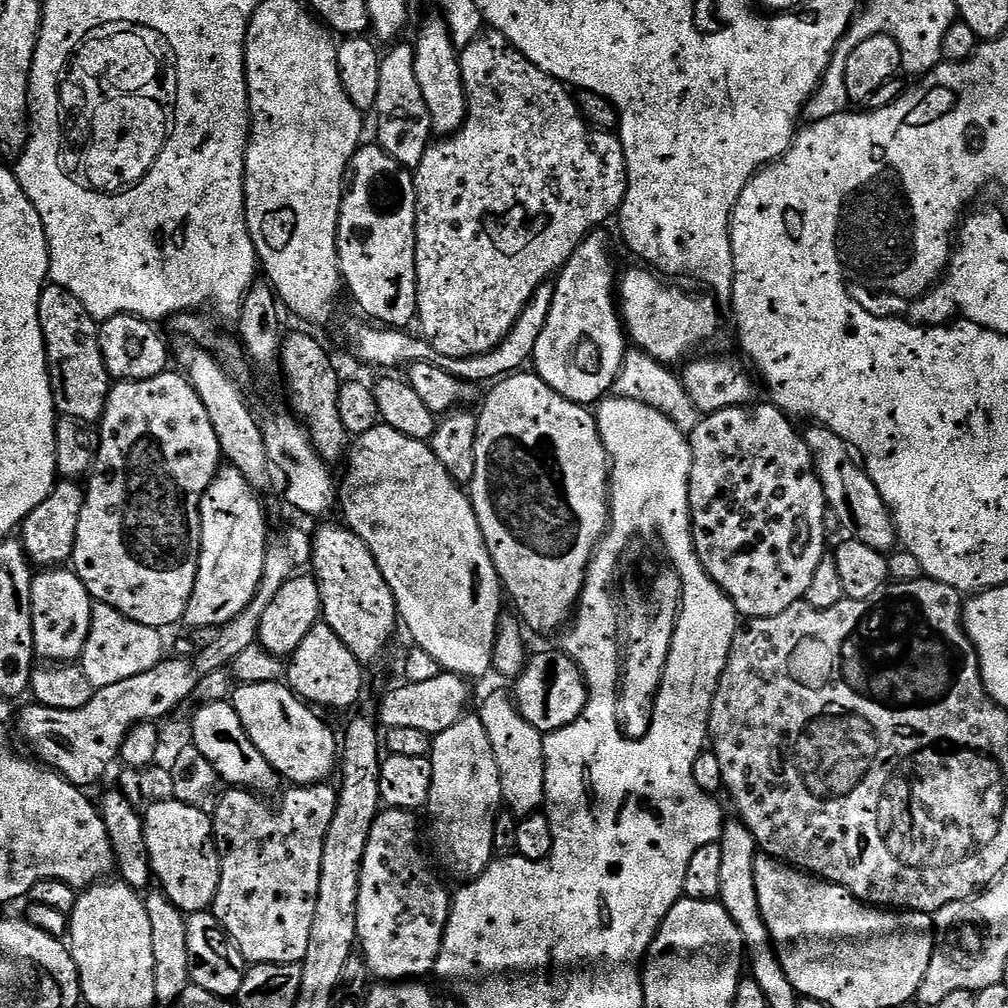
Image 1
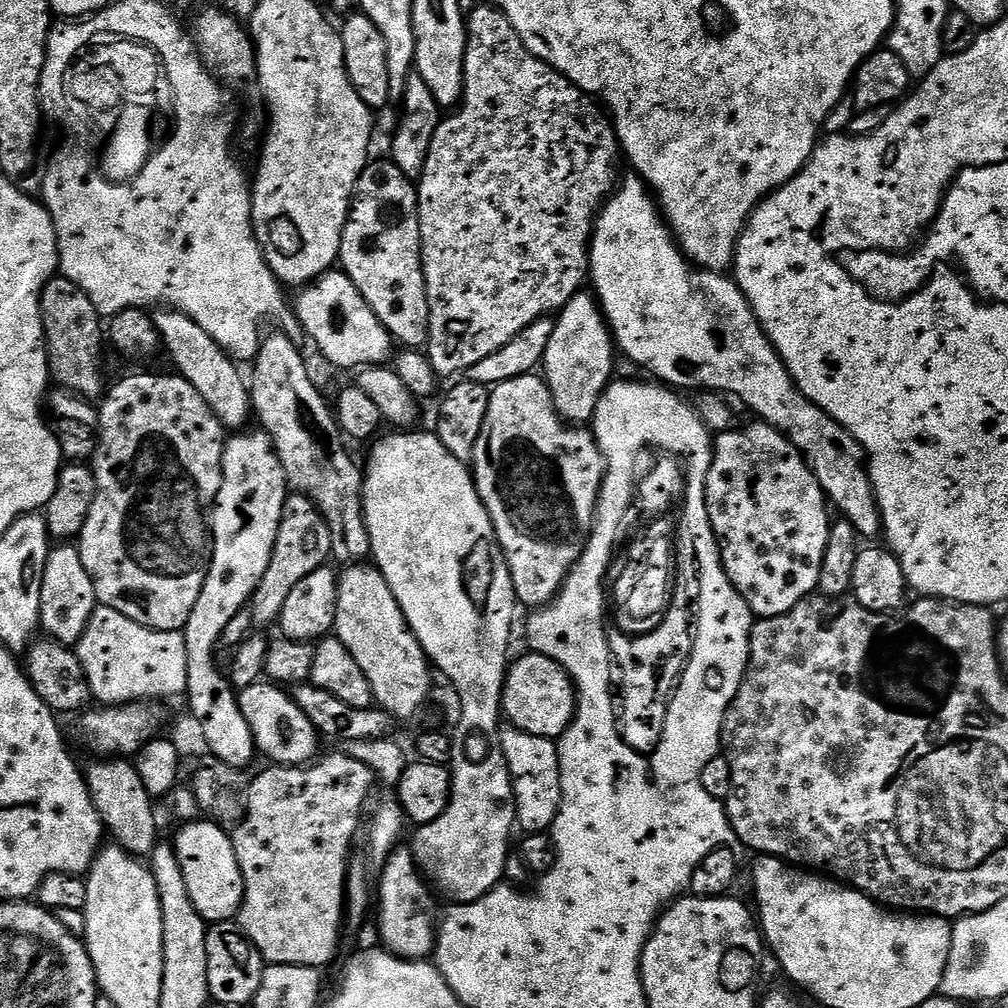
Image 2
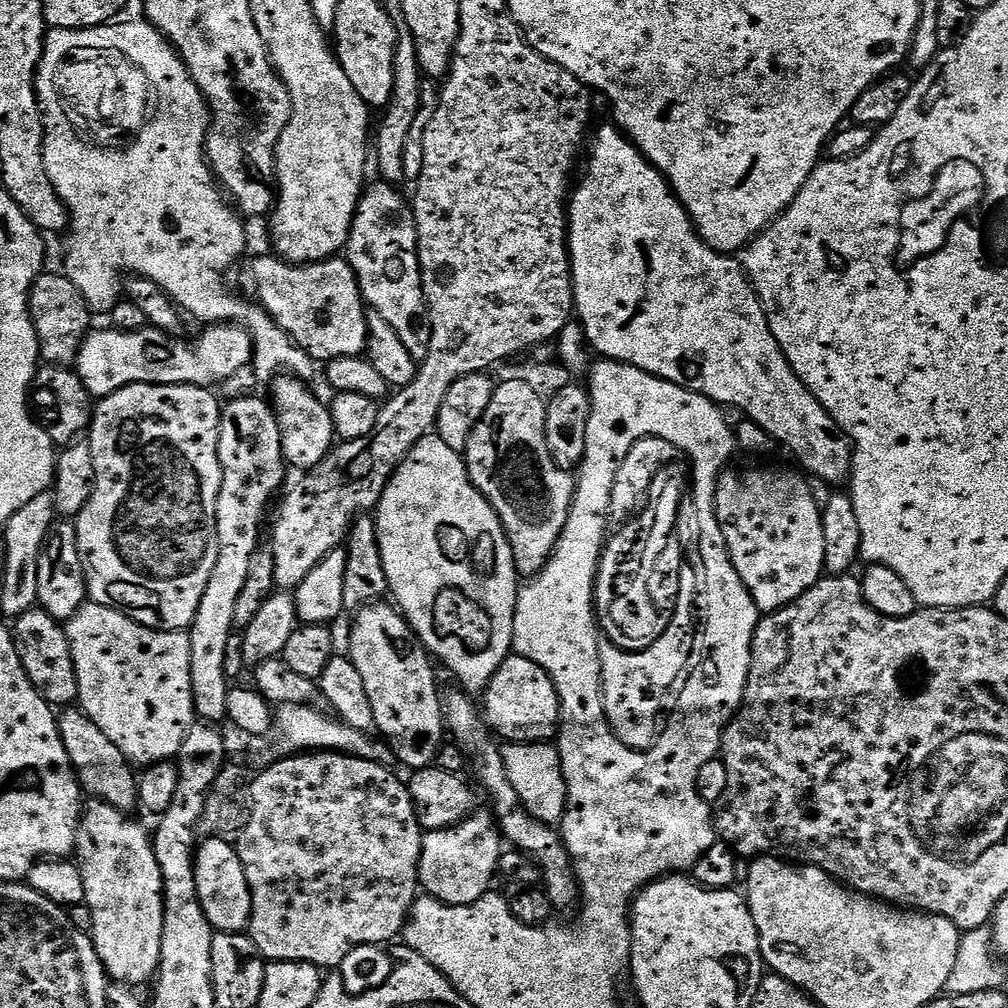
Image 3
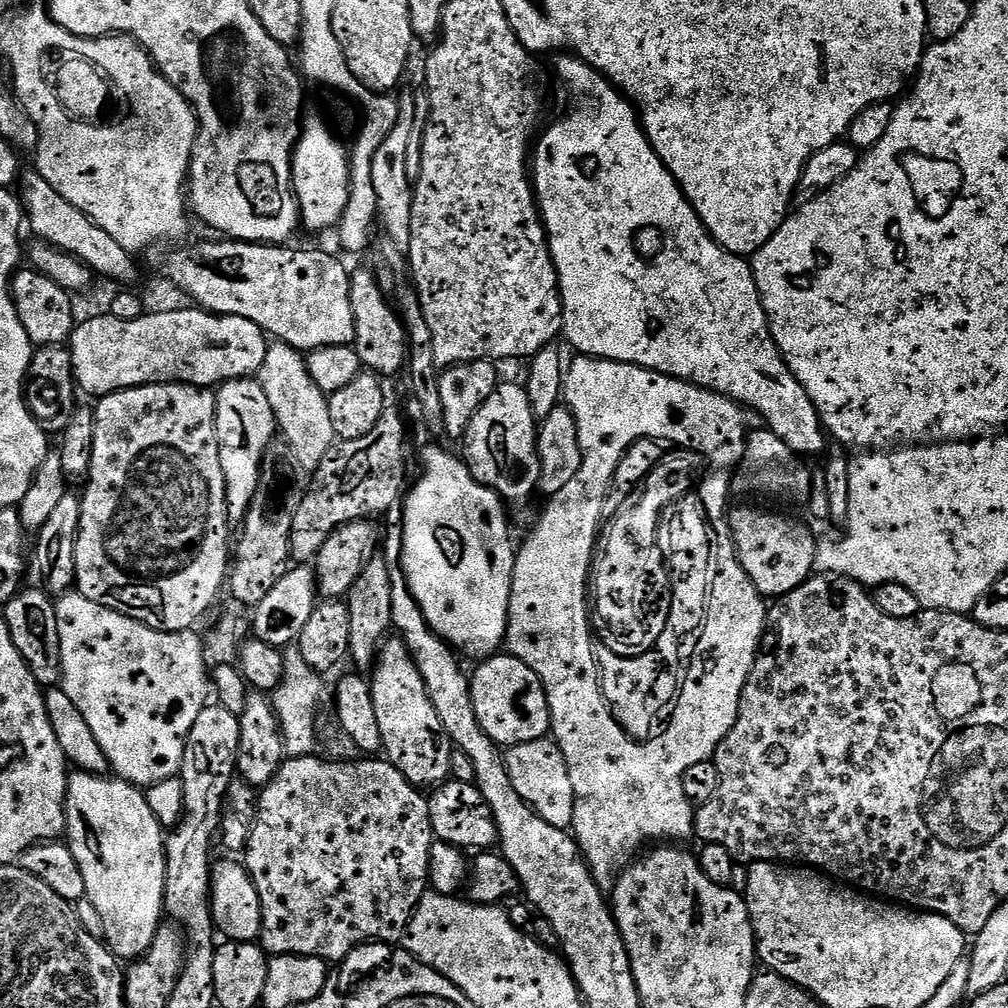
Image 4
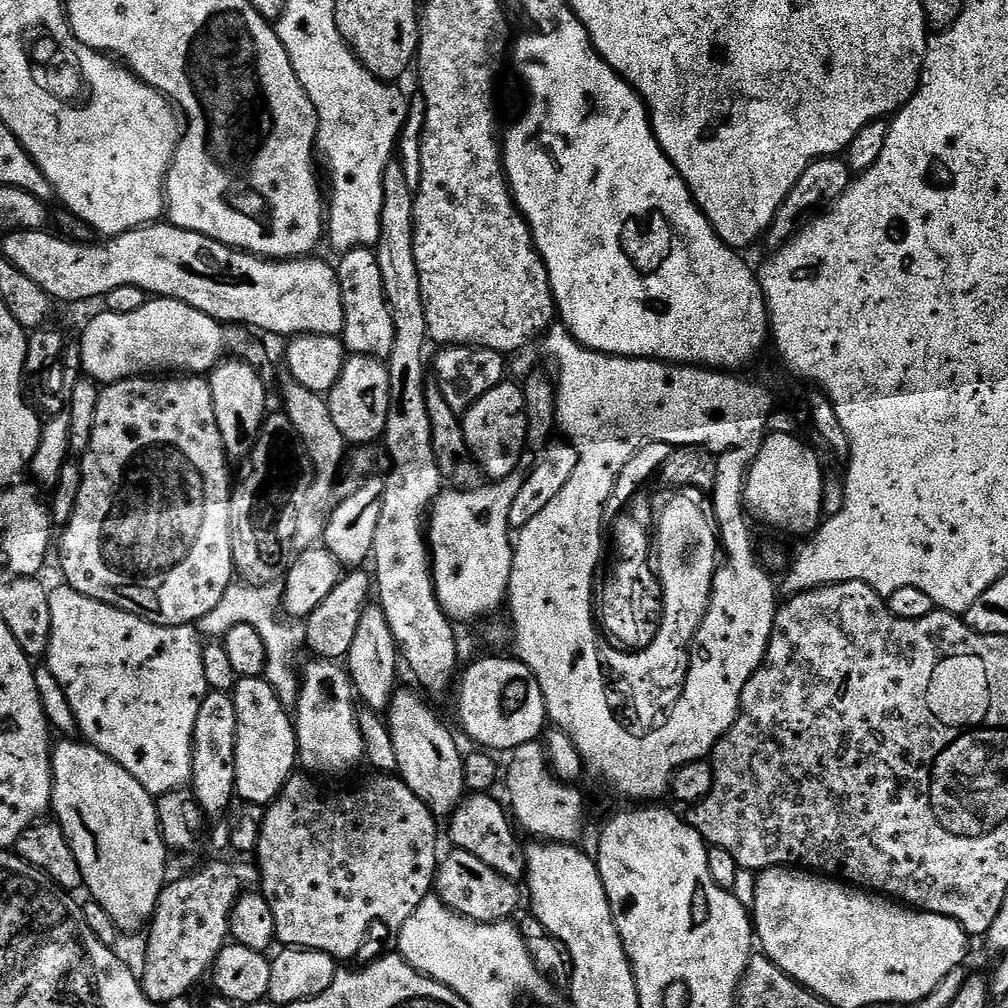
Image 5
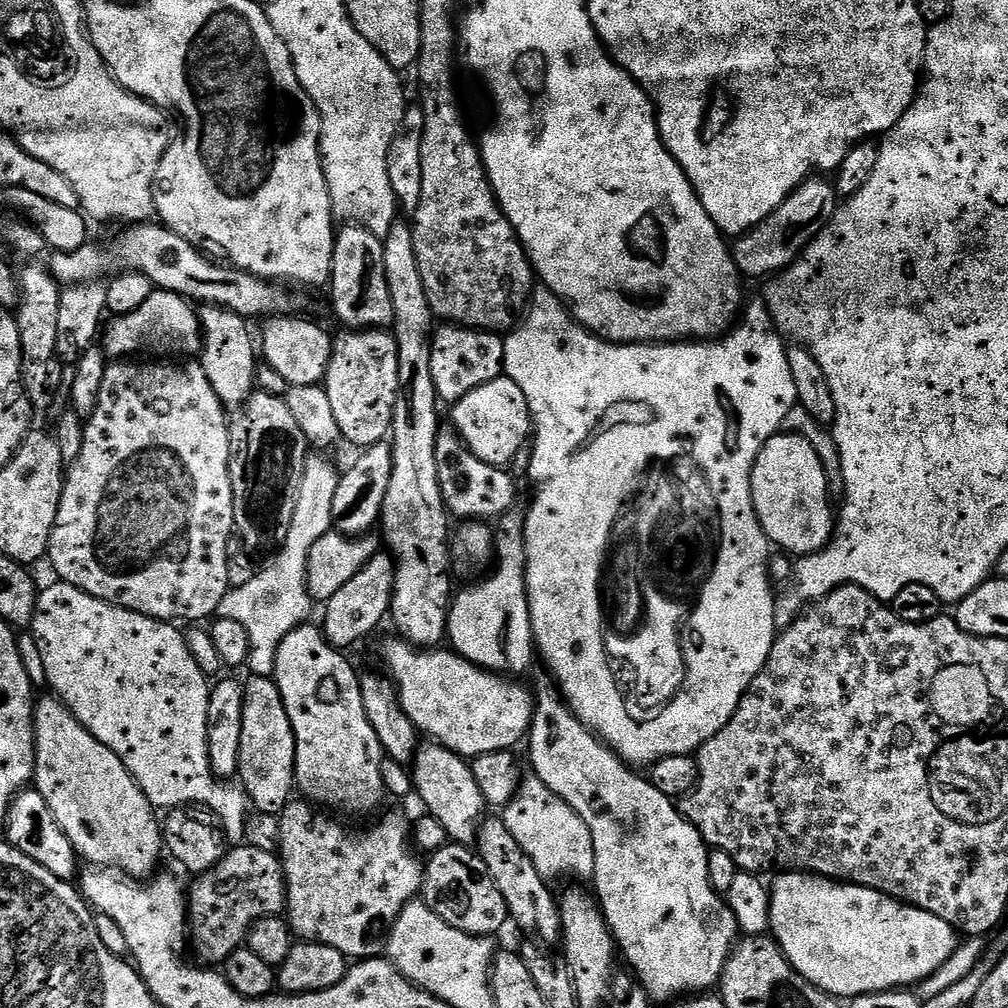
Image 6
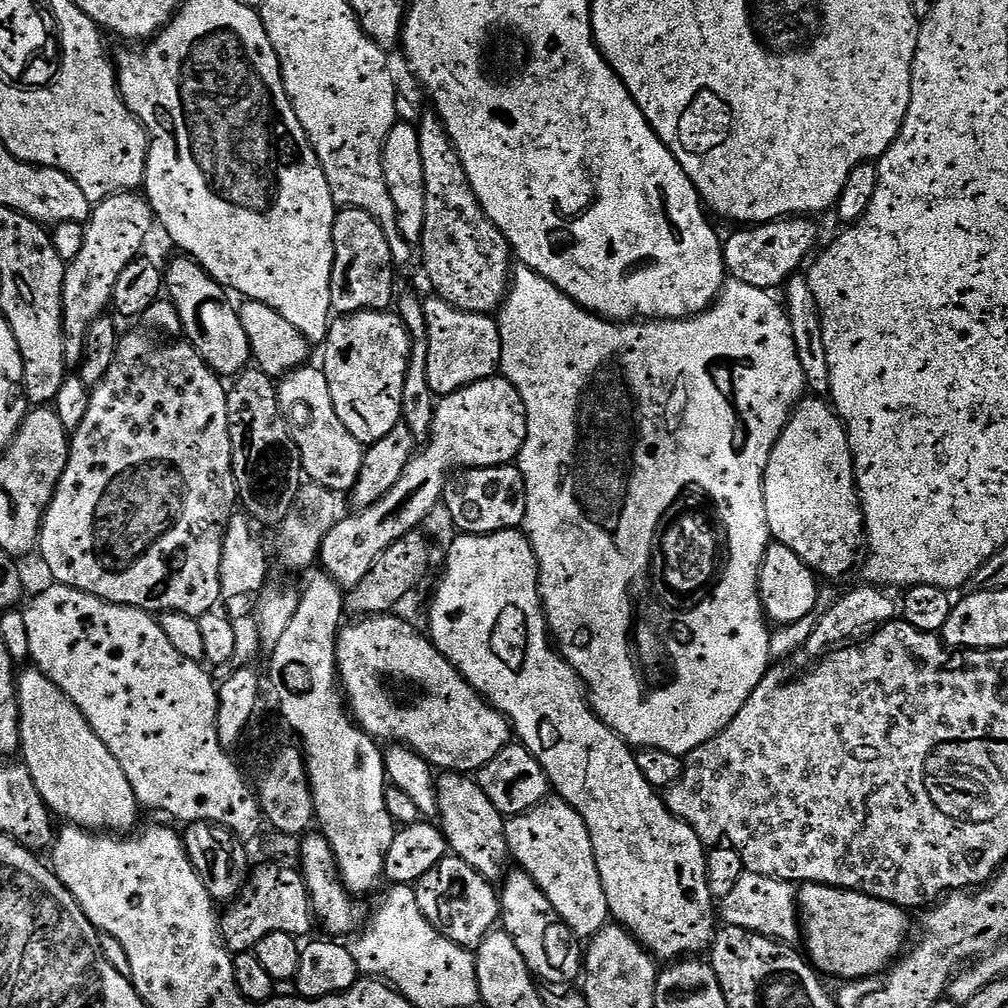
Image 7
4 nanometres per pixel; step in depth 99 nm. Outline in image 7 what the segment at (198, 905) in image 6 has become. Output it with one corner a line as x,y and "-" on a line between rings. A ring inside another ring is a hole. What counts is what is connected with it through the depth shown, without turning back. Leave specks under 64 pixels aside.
264,862
261,868
253,867
242,891
223,909
220,930
224,933
229,952
239,954
256,949
266,934
281,932
303,938
314,928
312,898
299,867
279,862

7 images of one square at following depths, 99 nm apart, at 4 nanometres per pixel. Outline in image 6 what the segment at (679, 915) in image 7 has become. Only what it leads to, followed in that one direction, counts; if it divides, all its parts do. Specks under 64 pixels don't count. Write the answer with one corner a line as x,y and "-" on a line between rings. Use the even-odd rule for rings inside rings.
519,510
500,517
500,532
498,528
494,536
496,569
485,580
480,580
461,592
459,589
448,605
446,640
451,651
485,672
503,674
508,678
520,678
523,672
530,671
532,659
535,661
538,656
532,639
528,587
524,577
528,567
524,517
525,513
-
555,687
535,689
532,727
526,744
532,747
531,771
542,782
546,782
546,786
550,786
550,790
554,790
554,794
558,794
558,798
562,798
562,802
566,802
576,811
578,818
582,818
582,822
586,822
586,826
590,830
590,838
594,838
594,874
591,883
596,884
595,899
598,901
600,911
604,913
604,922
608,926
608,931
612,934
619,955
623,959
625,956
628,959
629,966
636,971
637,977
635,976
635,979
640,987
648,993
648,999
660,1005
666,1003
667,1000
676,1002
681,998
688,998
693,994
704,994
715,989
720,983
720,975
724,973
728,957
732,955
733,947
737,943
738,929
734,914
729,910
727,903
710,886
710,878
708,877
708,853
710,849
698,834
696,827
689,820
684,819
683,814
672,798
656,790
648,778
643,775
640,777
636,773
639,771
633,770
629,765
625,764
595,732
589,731
577,719
576,715
568,709
563,696

